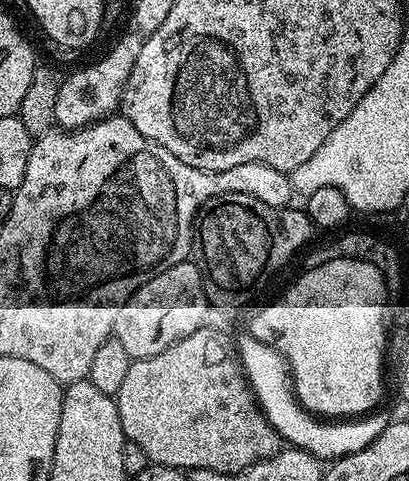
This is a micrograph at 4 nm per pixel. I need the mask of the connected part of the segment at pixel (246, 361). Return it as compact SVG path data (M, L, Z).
M245 335L242 341L238 340L236 347L237 356L241 358L241 368L245 370L245 380L253 390L262 413L273 424L273 430L290 446L305 449L322 459L346 457L355 451L363 451L363 447L370 445L389 425L390 414L382 411L370 412L364 419L352 423L326 423L318 419L297 400L297 392L293 389L293 374L289 372L289 364L280 351L269 342L255 339L252 335Z

